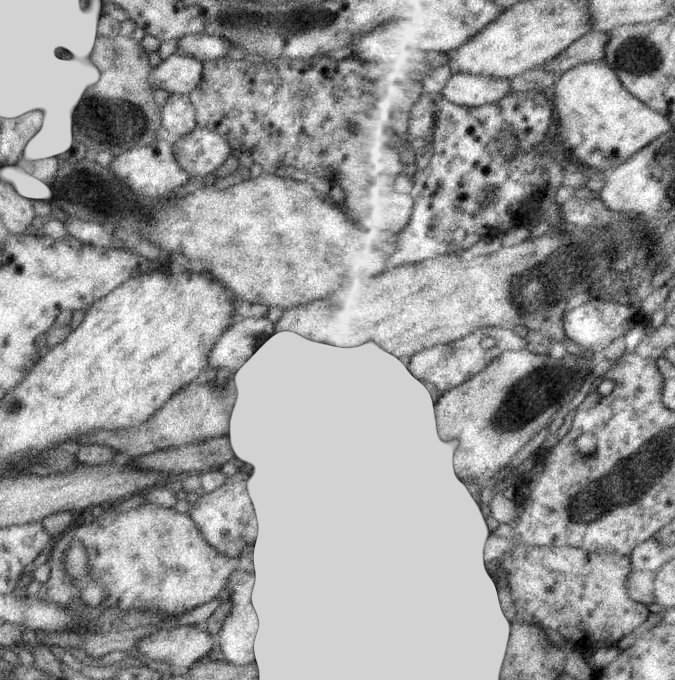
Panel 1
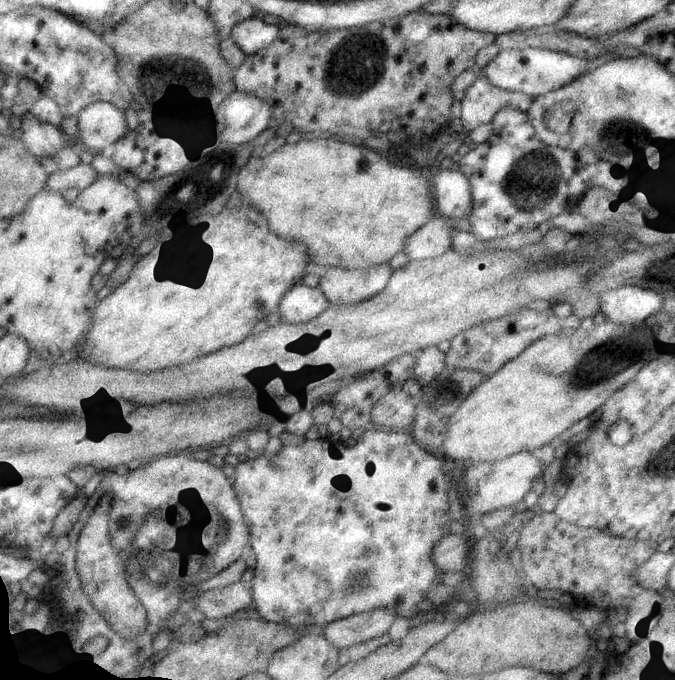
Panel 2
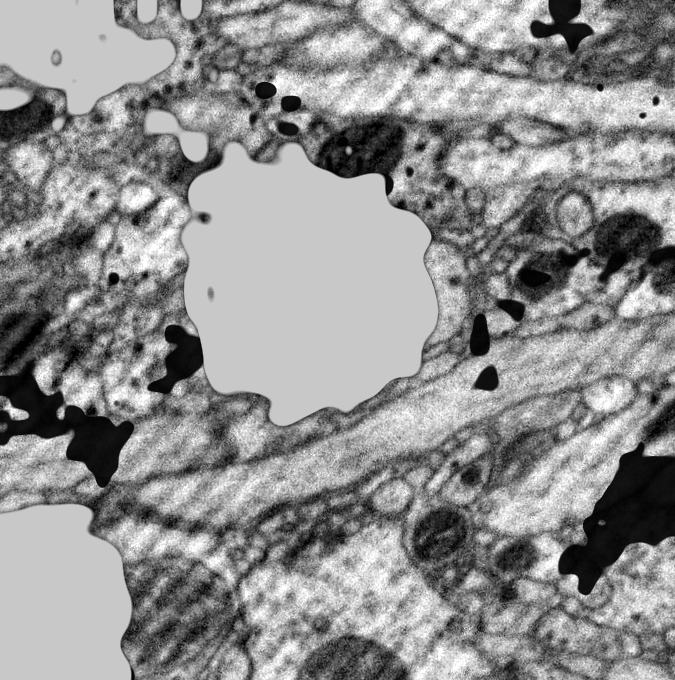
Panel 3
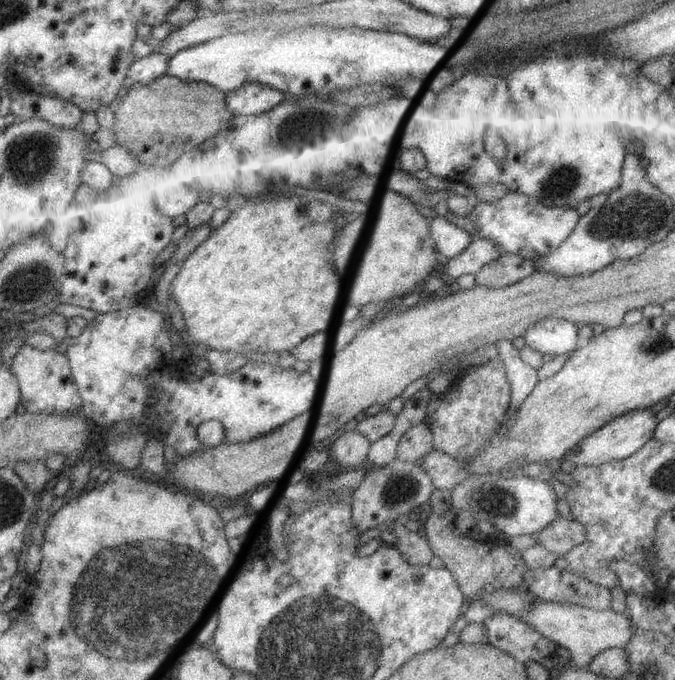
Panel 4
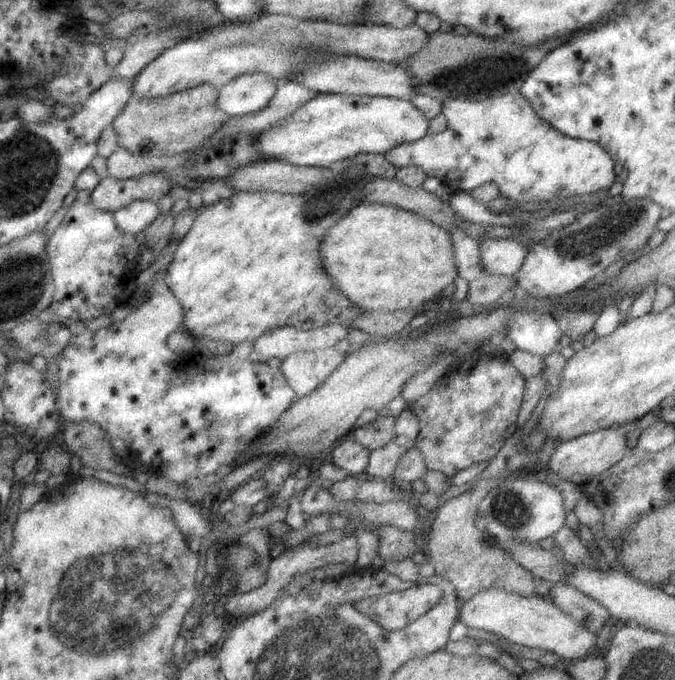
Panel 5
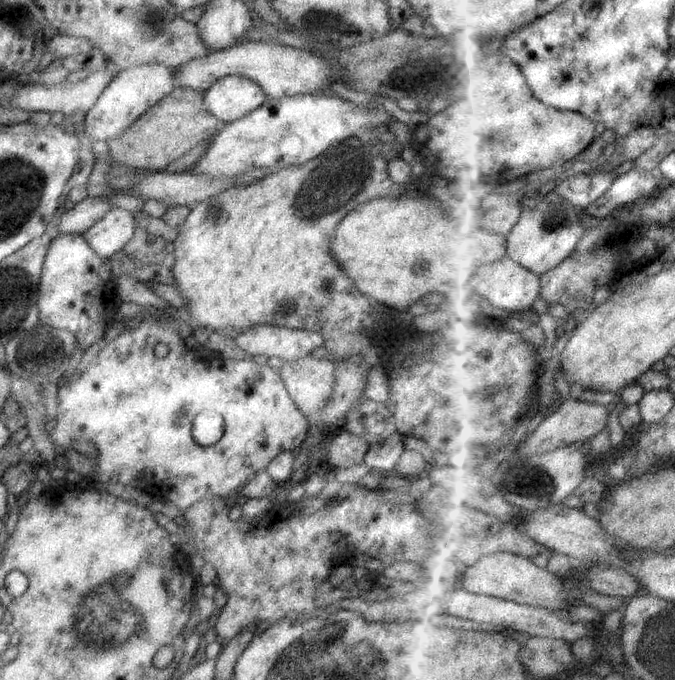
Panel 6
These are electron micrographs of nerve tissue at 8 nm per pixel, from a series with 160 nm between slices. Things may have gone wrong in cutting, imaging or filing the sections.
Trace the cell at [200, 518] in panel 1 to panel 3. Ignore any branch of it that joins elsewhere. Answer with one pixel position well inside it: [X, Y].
[387, 660]

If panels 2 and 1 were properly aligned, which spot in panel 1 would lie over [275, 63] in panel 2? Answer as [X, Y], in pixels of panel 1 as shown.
[221, 104]

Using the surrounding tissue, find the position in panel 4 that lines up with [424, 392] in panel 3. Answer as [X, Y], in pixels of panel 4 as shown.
[369, 345]

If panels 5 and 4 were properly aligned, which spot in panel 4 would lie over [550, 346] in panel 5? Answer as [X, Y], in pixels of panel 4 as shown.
[557, 337]

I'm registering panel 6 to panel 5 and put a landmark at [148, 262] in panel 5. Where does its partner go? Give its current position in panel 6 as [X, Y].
[135, 273]

